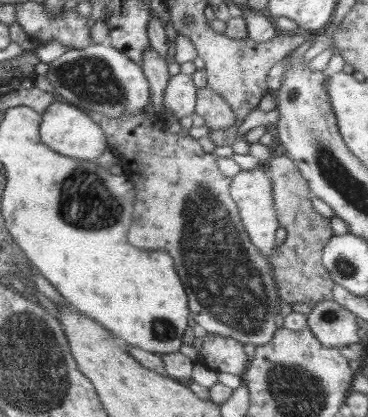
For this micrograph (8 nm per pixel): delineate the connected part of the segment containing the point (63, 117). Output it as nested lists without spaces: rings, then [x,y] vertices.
[[[56,98],[56,102],[46,107],[41,114],[39,133],[42,142],[55,150],[58,154],[80,160],[95,160],[102,156],[102,153],[109,148],[105,134],[97,123],[97,117],[93,117],[88,111],[84,111]]]

